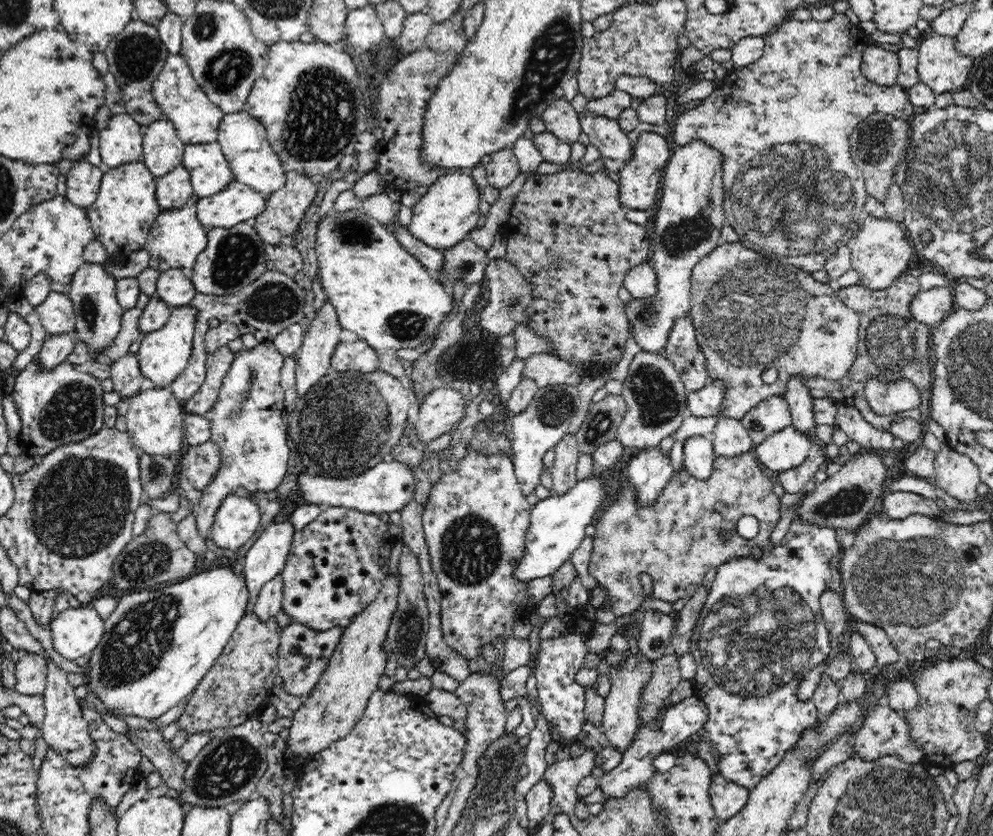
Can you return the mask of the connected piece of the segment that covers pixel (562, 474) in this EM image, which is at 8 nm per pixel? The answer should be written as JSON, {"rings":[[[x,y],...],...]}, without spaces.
{"rings":[[[567,434],[554,447],[554,464],[551,469],[553,492],[566,494],[577,482],[576,465],[578,464],[578,439],[576,435]]]}

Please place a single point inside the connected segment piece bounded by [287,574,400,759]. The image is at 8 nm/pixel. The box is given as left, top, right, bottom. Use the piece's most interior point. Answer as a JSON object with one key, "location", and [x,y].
{"location":[338,701]}

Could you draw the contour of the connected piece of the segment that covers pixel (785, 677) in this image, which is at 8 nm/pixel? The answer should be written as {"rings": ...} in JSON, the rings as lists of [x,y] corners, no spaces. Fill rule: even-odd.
{"rings":[[[793,520],[782,540],[761,559],[755,560],[752,557],[744,557],[730,560],[730,562],[726,562],[718,567],[716,578],[714,578],[714,583],[709,590],[706,603],[702,608],[702,612],[700,612],[698,623],[694,628],[689,646],[689,652],[691,652],[697,665],[695,677],[692,679],[694,684],[693,695],[700,698],[708,708],[708,720],[706,720],[706,724],[702,728],[701,738],[708,739],[718,749],[718,764],[716,765],[720,769],[720,775],[738,785],[746,787],[748,792],[778,766],[778,763],[785,757],[786,752],[795,747],[795,744],[801,739],[802,733],[806,729],[815,729],[819,723],[815,706],[809,703],[805,704],[804,701],[798,699],[798,684],[800,684],[802,677],[810,669],[824,662],[830,656],[830,649],[832,648],[830,645],[831,637],[820,612],[821,605],[819,600],[822,594],[829,589],[832,580],[830,560],[842,548],[838,544],[834,528],[816,526],[815,524],[802,524],[799,520]]]}

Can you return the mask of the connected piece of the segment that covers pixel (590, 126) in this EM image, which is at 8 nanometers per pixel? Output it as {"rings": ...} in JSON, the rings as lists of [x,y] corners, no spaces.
{"rings":[[[588,110],[578,113],[578,117],[582,131],[600,151],[603,159],[612,159],[620,165],[631,160],[635,146],[616,120],[594,116]]]}

